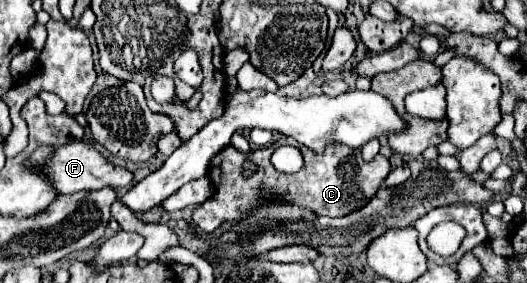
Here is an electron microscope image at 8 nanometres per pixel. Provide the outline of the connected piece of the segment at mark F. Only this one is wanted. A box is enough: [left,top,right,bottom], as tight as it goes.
[30,141,132,193]

